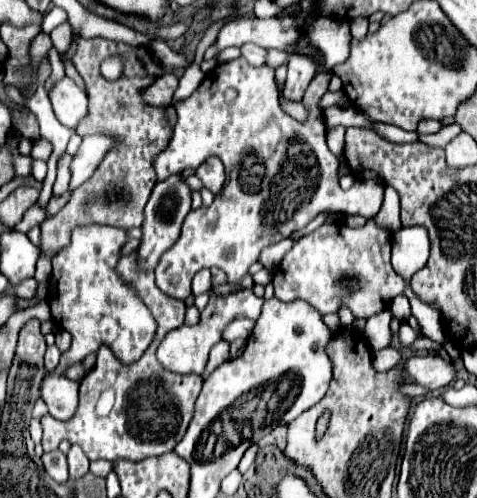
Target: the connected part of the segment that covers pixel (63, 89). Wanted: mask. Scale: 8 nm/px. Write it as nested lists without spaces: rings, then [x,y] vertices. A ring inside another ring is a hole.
[[[62,77],[50,91],[48,91],[52,111],[56,119],[64,125],[74,129],[84,115],[88,115],[88,99],[86,93],[70,79]]]

